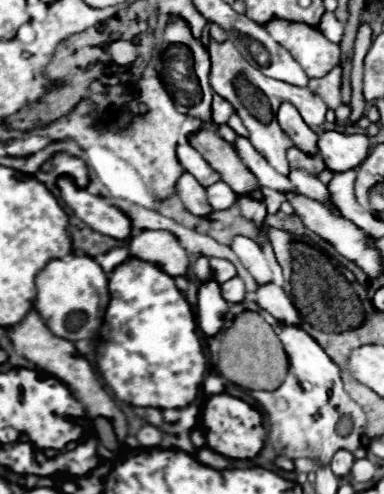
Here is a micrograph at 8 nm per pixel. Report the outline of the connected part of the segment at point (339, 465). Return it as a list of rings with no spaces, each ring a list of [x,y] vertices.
[[[338,450],[338,452],[334,454],[332,462],[330,462],[330,468],[332,468],[332,472],[334,472],[336,476],[346,478],[346,476],[350,474],[352,464],[354,464],[354,456],[352,456],[352,452],[348,452],[348,450]]]

